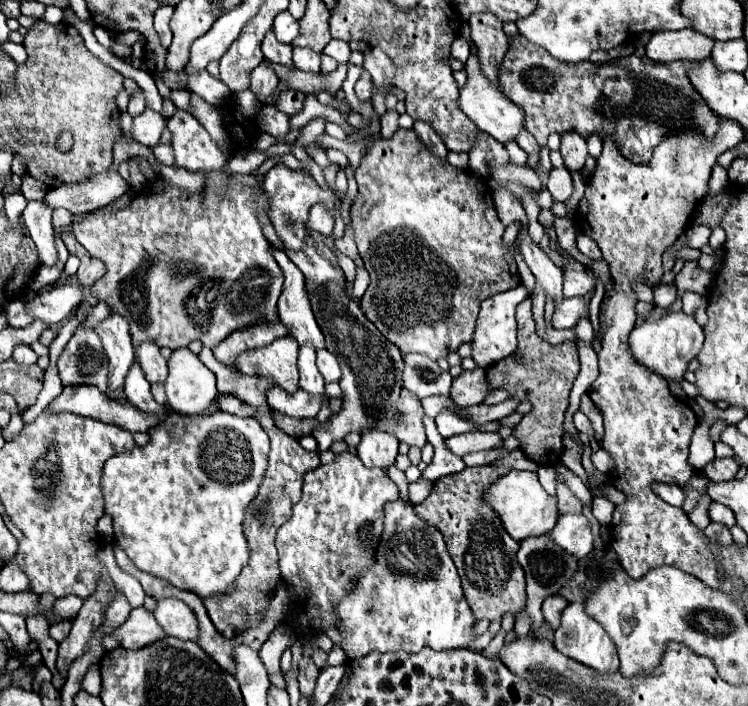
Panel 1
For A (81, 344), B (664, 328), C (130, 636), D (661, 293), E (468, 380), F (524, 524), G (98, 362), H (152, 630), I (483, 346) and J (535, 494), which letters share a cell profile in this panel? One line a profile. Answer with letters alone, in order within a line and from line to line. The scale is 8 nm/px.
A G
B
C H
D
E
F J
I

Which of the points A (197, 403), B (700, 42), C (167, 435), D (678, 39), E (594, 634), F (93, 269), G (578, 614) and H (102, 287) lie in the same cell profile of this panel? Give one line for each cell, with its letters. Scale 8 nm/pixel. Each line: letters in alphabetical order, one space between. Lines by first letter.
A
B D
C
E G
F
H

